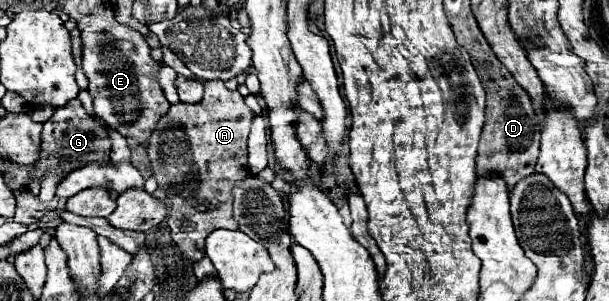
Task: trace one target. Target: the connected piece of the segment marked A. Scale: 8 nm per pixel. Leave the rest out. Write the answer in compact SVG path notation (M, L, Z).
M207 81L205 83L205 97L197 105L185 105L179 103L177 107L171 107L167 117L161 119L161 129L155 129L155 133L149 139L147 153L151 159L153 175L161 189L167 191L167 201L171 203L169 209L169 229L173 243L179 247L183 257L191 263L197 263L205 255L205 239L215 229L237 229L237 221L233 221L233 187L243 181L245 177L251 177L249 165L247 165L247 137L251 129L255 113L245 105L243 97L237 91L223 93L221 81Z

